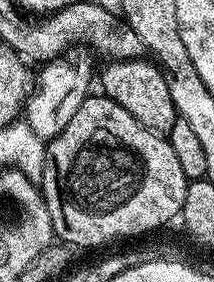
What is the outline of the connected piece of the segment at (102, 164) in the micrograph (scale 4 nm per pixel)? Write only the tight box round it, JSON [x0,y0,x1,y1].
[39,96,190,247]

